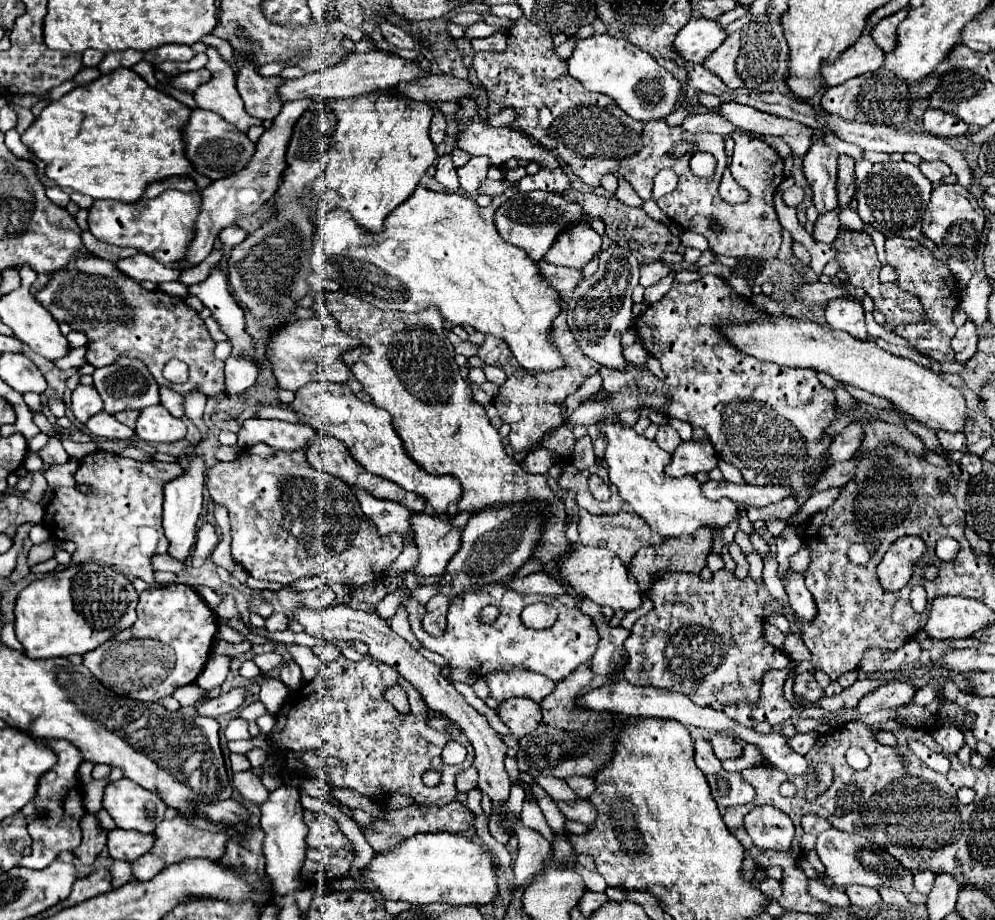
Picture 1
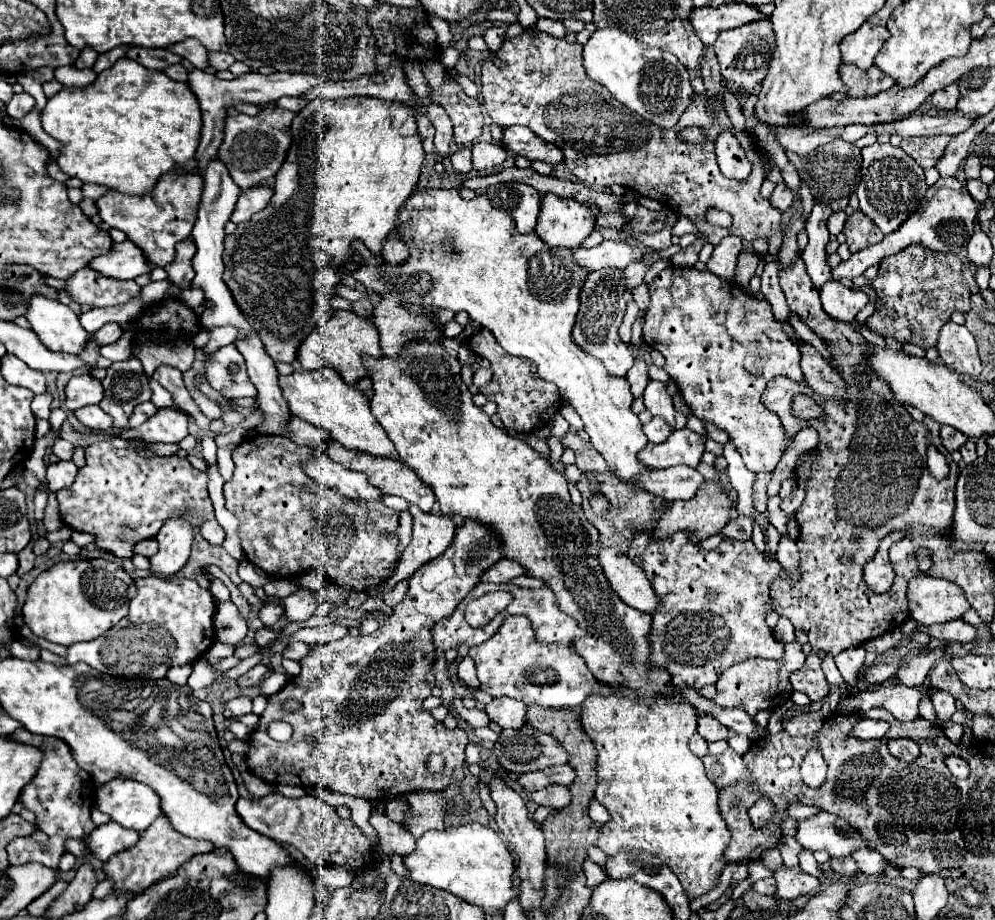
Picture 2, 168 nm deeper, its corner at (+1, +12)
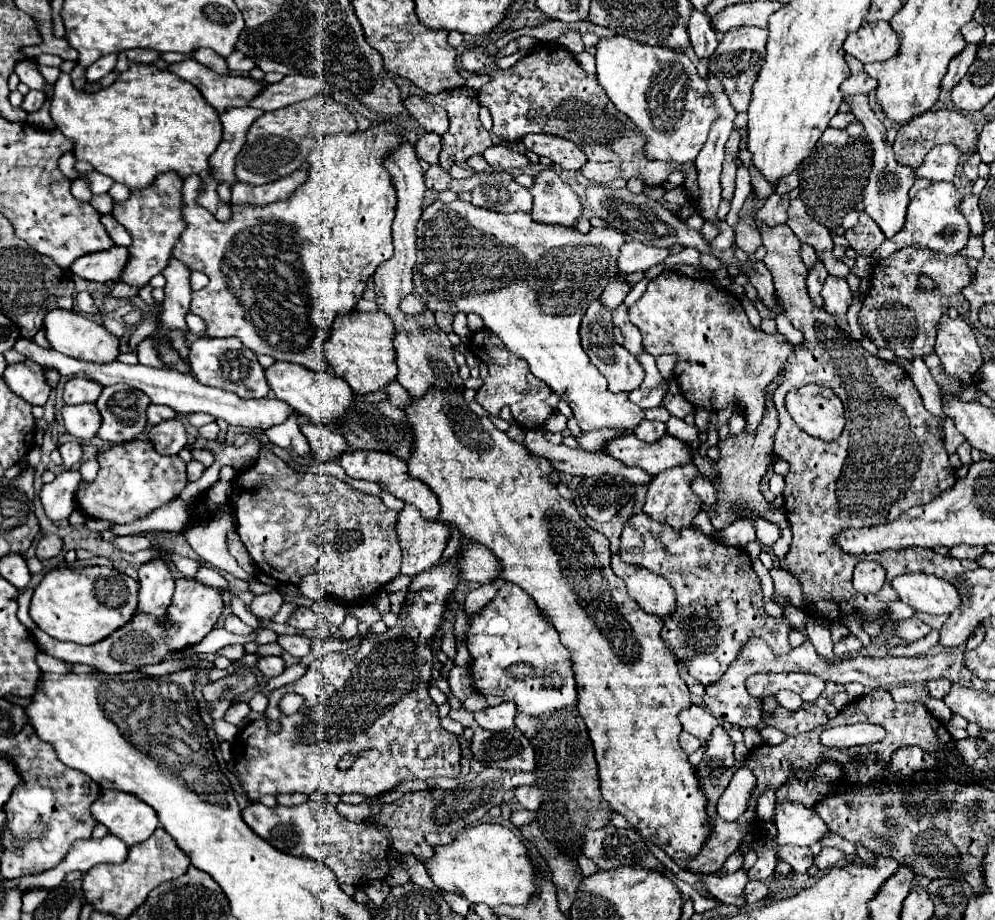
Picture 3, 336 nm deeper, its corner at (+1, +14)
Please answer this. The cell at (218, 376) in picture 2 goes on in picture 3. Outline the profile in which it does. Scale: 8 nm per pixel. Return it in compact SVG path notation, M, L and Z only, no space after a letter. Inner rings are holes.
M200 336L192 342L190 346L190 368L194 372L194 378L200 384L206 386L216 386L216 388L226 388L242 398L264 398L270 392L270 386L266 384L266 376L262 366L258 364L256 356L252 350L242 346L238 338L208 338ZM238 360L240 366L232 366L232 362Z

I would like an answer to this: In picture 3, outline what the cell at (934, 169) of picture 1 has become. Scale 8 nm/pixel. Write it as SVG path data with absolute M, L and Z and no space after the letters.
M930 110L898 128L898 136L894 140L894 154L900 164L918 168L922 164L924 156L938 144L954 144L962 152L966 152L970 148L976 148L976 140L978 140L976 124L970 118L966 118L958 112L952 112L952 110Z

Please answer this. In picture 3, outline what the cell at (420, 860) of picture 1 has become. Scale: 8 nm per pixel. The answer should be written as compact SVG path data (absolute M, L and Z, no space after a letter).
M478 824L466 828L446 846L434 846L434 854L424 860L426 872L442 892L454 892L472 904L526 904L536 892L536 866L520 838L500 824Z

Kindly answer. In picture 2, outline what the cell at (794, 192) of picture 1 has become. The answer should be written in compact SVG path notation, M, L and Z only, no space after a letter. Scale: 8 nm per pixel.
M778 184L776 188L774 188L774 192L772 192L772 196L770 196L770 200L768 200L776 210L780 210L780 212L786 212L790 206L792 206L792 202L794 202L794 196L792 196L792 192L788 190L788 186L786 184Z

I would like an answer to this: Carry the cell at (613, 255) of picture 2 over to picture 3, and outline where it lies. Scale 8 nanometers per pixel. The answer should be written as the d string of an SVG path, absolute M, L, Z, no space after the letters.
M626 242L622 244L622 252L618 256L618 270L624 274L632 272L646 272L650 266L660 264L668 256L668 248L644 246L642 242Z

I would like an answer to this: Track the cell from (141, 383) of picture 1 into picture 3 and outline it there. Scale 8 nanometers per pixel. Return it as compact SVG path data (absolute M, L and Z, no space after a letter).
M126 384L106 386L96 400L102 414L98 438L108 442L126 442L146 430L146 408L150 398Z

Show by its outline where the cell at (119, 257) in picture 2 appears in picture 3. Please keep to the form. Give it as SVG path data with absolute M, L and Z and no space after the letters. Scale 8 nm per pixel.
M112 246L106 252L94 252L78 258L72 264L72 274L94 280L94 282L110 282L118 280L128 264L128 248Z

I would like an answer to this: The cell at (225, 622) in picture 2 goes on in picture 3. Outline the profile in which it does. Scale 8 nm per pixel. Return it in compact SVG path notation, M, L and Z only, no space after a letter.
M234 614L226 616L226 620L224 620L224 628L226 628L228 632L232 632L232 634L238 634L238 636L248 636L248 634L252 632L252 628L246 626L246 624L244 624L238 616L234 616Z

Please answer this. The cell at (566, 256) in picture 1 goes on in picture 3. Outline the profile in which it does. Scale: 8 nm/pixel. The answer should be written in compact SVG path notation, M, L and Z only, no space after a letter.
M552 168L542 170L536 176L534 186L530 188L534 196L532 218L540 224L558 224L558 226L576 226L582 216L582 204L568 184L564 184Z

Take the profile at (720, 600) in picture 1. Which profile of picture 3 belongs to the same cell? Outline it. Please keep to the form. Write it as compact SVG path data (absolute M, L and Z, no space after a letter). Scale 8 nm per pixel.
M638 512L624 524L620 558L664 576L674 588L676 610L664 616L662 640L682 660L688 674L704 686L716 682L726 672L746 640L762 638L774 654L788 654L792 650L788 644L788 620L774 620L764 612L762 584L752 570L746 550L726 546L692 526L682 532L670 532L666 524L658 524Z

